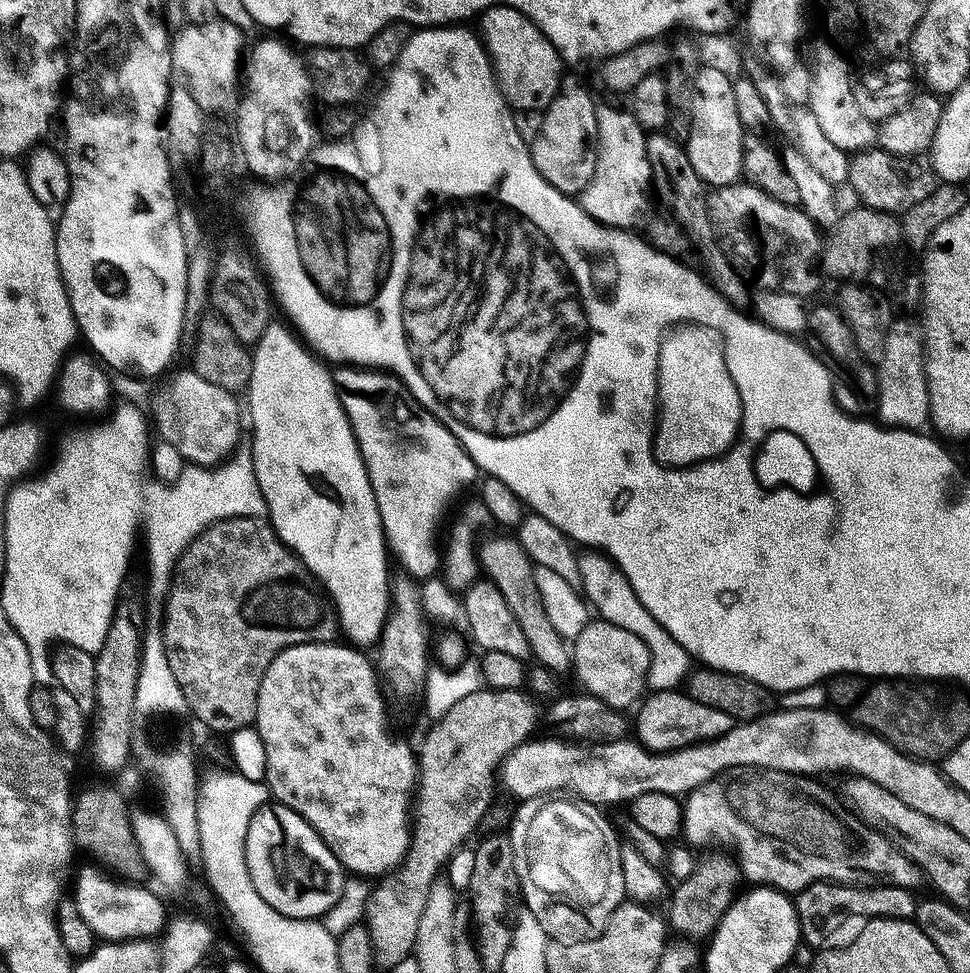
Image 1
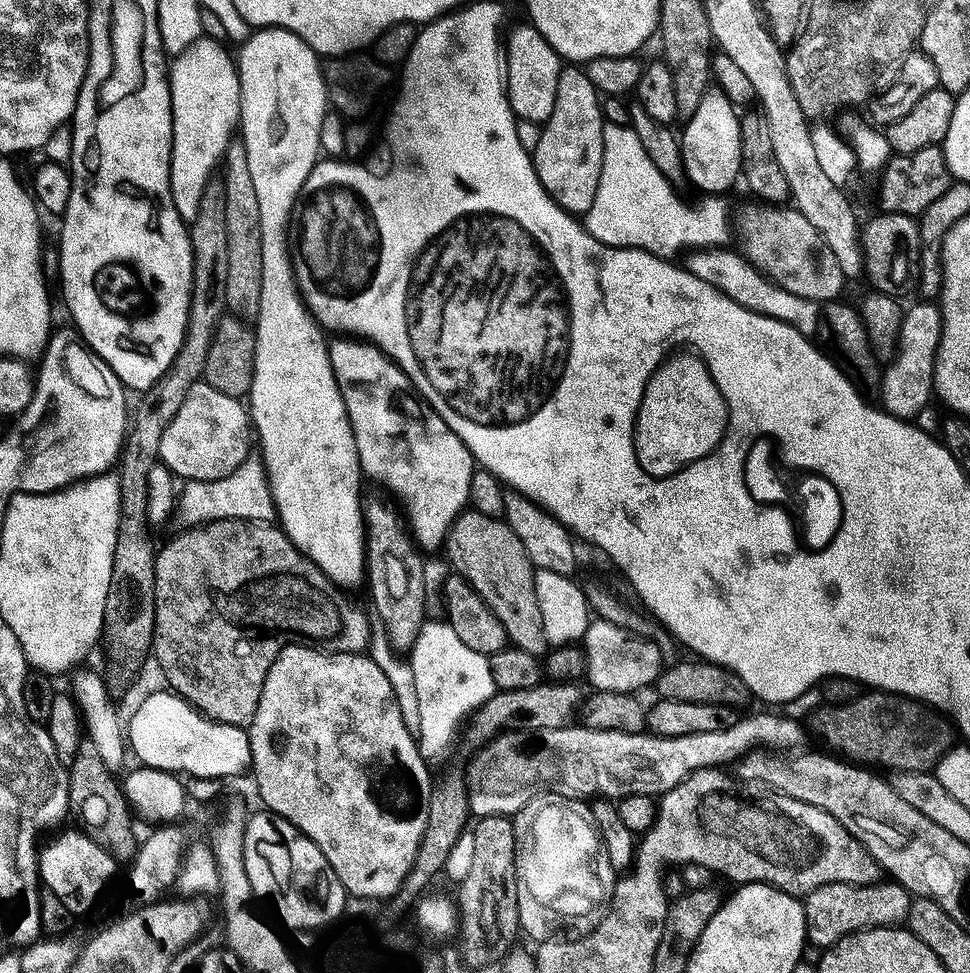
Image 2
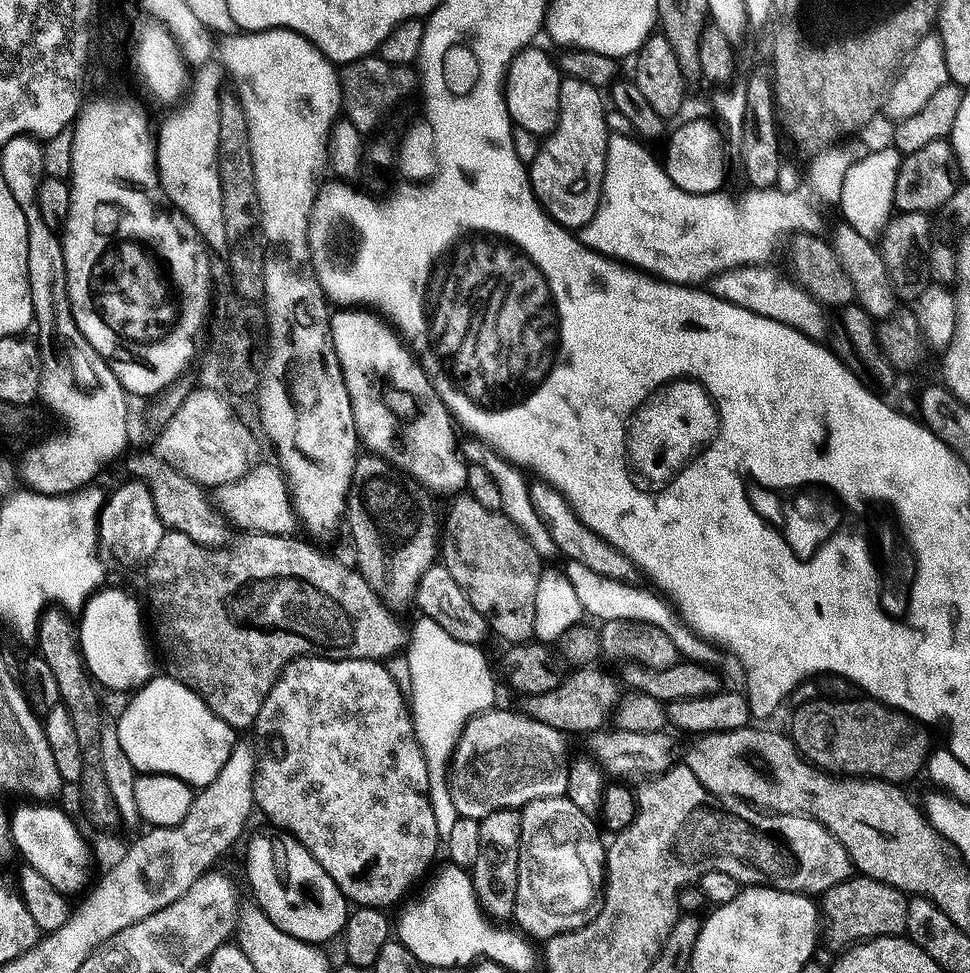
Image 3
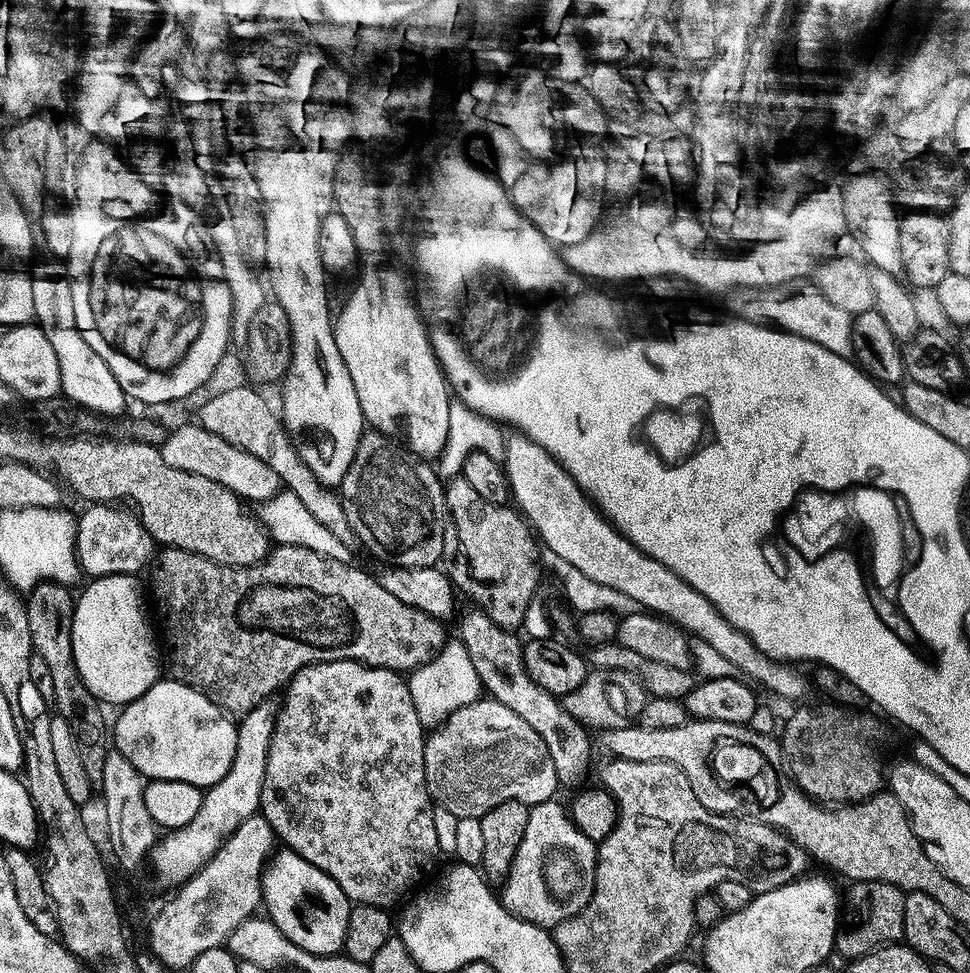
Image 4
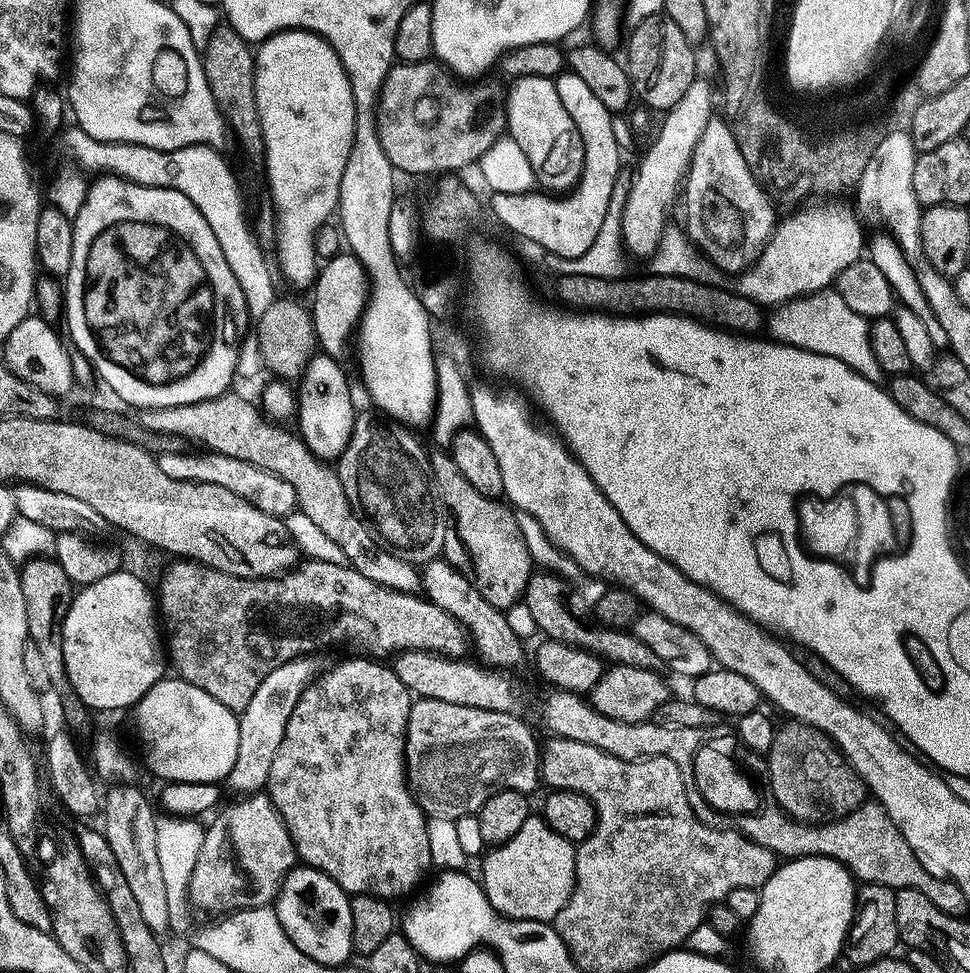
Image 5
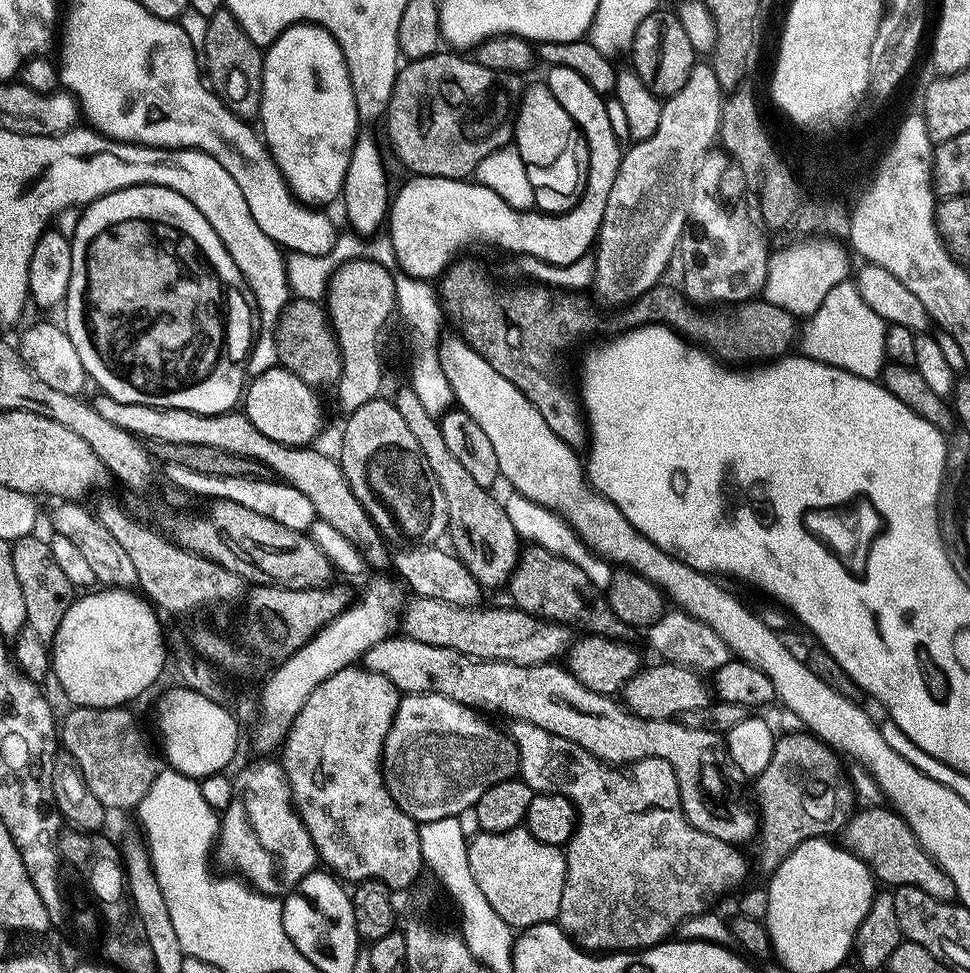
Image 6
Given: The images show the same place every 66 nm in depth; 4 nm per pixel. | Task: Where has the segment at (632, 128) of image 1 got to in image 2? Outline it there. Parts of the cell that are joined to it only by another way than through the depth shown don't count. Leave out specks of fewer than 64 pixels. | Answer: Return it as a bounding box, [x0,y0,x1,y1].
[587,123,734,261]

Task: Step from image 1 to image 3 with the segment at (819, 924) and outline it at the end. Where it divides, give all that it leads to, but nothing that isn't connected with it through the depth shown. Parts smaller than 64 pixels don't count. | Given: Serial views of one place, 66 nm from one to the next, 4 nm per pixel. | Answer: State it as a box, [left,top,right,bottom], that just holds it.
[822,878,909,954]

